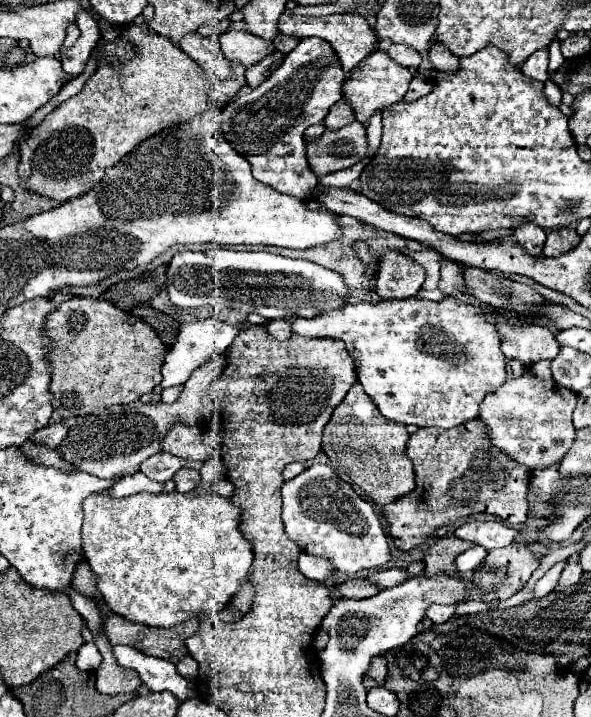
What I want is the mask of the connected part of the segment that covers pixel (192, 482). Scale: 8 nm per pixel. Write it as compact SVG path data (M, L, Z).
M182 468L182 470L178 470L178 472L176 472L176 476L174 476L176 492L186 494L186 492L190 492L192 488L196 488L196 486L200 484L200 480L202 480L202 476L200 476L200 472L198 472L198 470Z

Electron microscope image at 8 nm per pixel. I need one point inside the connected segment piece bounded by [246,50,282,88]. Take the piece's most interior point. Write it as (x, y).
(257, 73)

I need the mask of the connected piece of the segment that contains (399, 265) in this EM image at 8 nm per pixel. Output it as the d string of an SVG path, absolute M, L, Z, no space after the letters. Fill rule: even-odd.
M388 252L384 256L384 266L376 276L376 294L382 300L390 298L412 298L418 294L424 282L424 268L414 260L410 262L400 252Z

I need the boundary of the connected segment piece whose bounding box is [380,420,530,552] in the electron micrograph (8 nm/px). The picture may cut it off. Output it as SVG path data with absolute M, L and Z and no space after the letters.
M468 420L454 428L420 428L406 444L406 452L414 464L416 488L392 504L380 508L388 520L390 536L398 550L412 550L424 544L440 528L454 524L474 512L488 512L508 520L512 526L524 524L528 518L528 478L530 472L500 456L484 436L480 420Z

